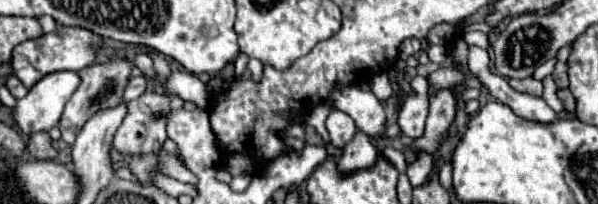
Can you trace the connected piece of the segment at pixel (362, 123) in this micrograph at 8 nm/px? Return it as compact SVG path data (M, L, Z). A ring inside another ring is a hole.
M336 85L330 93L330 103L348 113L356 127L366 135L382 135L386 129L386 115L382 103L370 91L362 91L356 85Z

